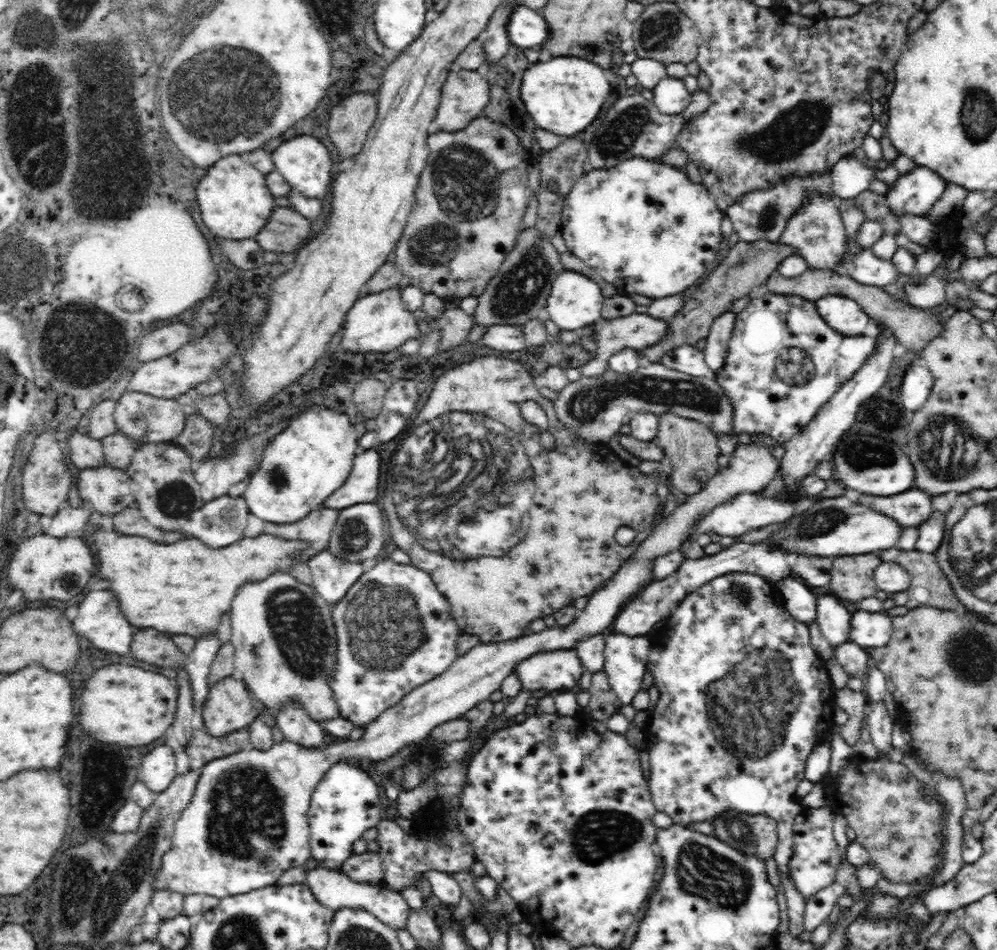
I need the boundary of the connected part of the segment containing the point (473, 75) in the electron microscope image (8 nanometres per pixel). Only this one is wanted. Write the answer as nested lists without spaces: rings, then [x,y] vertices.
[[[456,67],[450,71],[441,88],[441,101],[434,120],[439,130],[456,132],[476,117],[484,116],[484,107],[491,95],[490,85],[483,71]]]

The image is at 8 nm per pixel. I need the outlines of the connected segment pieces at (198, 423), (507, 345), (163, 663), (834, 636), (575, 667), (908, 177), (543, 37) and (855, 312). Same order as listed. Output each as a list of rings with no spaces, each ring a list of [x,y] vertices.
[[[202,415],[187,416],[186,424],[176,444],[180,445],[194,461],[202,461],[213,446],[212,424]]]
[[[500,325],[488,327],[486,336],[480,341],[484,346],[502,352],[516,352],[526,348],[526,335],[522,326]]]
[[[137,629],[131,644],[134,657],[157,668],[184,669],[186,654],[174,643],[172,635],[154,629]]]
[[[830,593],[830,596],[820,596],[817,598],[817,624],[823,637],[836,647],[851,641],[850,612],[844,608],[842,600],[836,598]]]
[[[575,649],[536,652],[514,668],[523,690],[568,691],[585,671]]]
[[[917,166],[902,175],[885,194],[888,206],[896,216],[925,216],[929,208],[940,200],[947,183],[931,168]]]
[[[518,5],[513,10],[511,17],[508,21],[507,34],[512,44],[523,49],[544,50],[543,46],[548,42],[548,26],[541,13],[524,5]]]
[[[840,295],[823,296],[815,302],[820,317],[841,336],[860,336],[871,331],[872,321],[854,300]]]

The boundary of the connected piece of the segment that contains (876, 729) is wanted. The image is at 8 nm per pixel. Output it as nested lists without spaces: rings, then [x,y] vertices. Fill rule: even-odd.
[[[882,702],[870,705],[866,719],[872,743],[876,747],[876,758],[892,763],[900,763],[902,756],[900,753],[896,753],[899,749],[891,741],[891,734],[895,724],[888,715],[888,711],[886,711],[886,705]]]

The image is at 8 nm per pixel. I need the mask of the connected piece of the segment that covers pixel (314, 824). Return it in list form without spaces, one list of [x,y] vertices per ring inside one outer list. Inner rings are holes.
[[[340,760],[333,764],[322,777],[312,794],[308,821],[310,824],[311,856],[321,868],[341,870],[345,861],[352,856],[352,845],[362,838],[362,834],[381,823],[383,805],[380,801],[378,784],[361,766]]]

